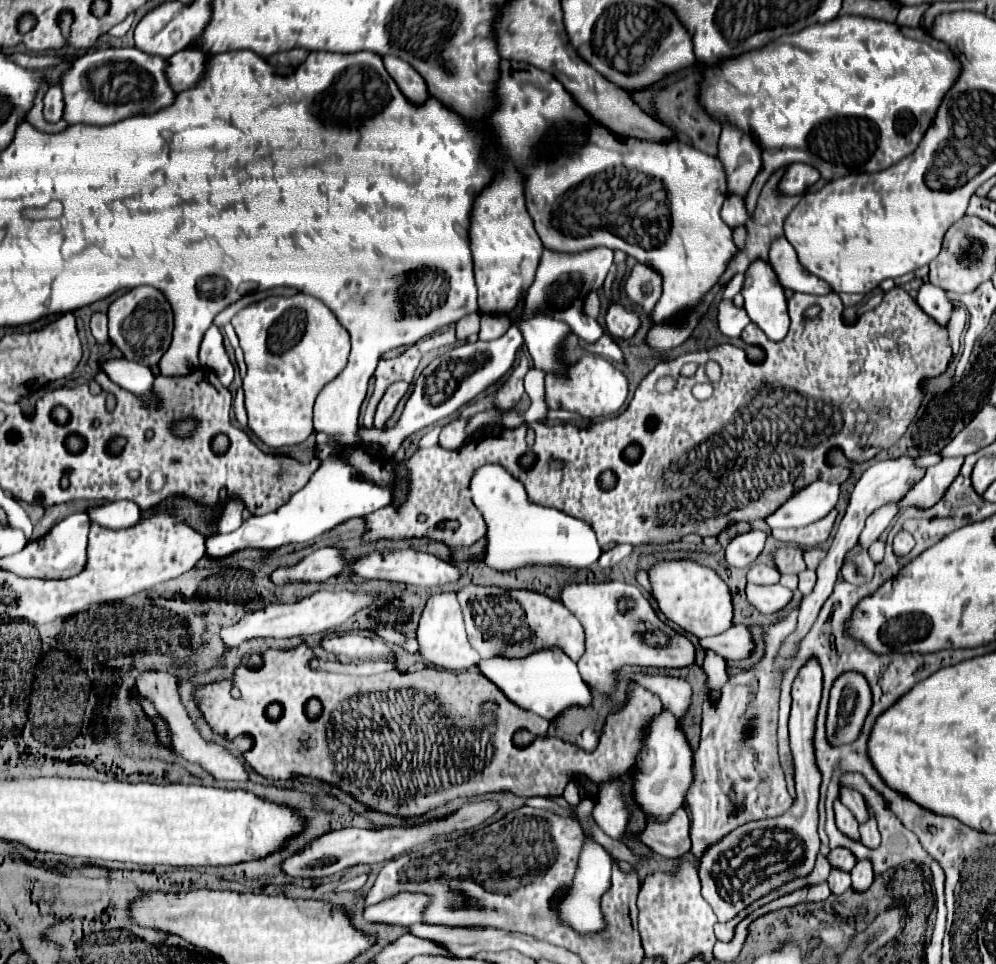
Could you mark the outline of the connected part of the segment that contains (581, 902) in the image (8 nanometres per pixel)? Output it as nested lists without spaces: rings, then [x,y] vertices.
[[[580,822],[588,840],[582,848],[582,856],[578,862],[578,872],[576,872],[576,880],[572,884],[572,888],[566,892],[566,896],[562,898],[562,902],[558,904],[560,916],[564,922],[568,922],[572,928],[576,928],[578,932],[592,932],[592,930],[600,930],[602,928],[602,916],[600,916],[600,898],[606,892],[606,888],[610,886],[610,854],[590,836],[586,822]]]

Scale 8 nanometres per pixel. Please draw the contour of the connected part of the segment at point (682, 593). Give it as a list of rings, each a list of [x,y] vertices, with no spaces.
[[[670,560],[656,564],[650,570],[650,580],[652,596],[656,598],[666,618],[696,634],[698,638],[720,634],[732,626],[732,598],[728,586],[714,570],[690,560]]]

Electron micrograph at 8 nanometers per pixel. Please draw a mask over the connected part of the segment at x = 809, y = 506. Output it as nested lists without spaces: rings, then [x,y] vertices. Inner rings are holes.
[[[816,480],[810,488],[802,488],[798,496],[792,496],[782,504],[780,512],[768,516],[766,522],[770,528],[804,528],[820,518],[824,518],[838,502],[840,485]]]

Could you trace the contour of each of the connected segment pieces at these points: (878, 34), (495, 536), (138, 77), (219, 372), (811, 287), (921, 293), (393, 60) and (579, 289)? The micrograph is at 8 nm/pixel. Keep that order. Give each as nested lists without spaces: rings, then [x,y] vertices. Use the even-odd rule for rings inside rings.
[[[838,16],[826,24],[814,24],[794,36],[766,44],[760,52],[748,52],[742,60],[726,60],[718,72],[706,68],[700,102],[720,120],[726,118],[752,136],[756,134],[762,148],[762,170],[744,198],[748,214],[754,216],[758,192],[774,168],[806,162],[830,182],[850,174],[886,170],[910,156],[960,72],[958,54],[948,44],[932,38],[924,28],[908,28],[862,16]]]
[[[486,464],[482,466],[470,484],[472,500],[482,510],[488,524],[488,548],[484,562],[498,572],[512,572],[526,566],[562,566],[584,570],[592,566],[602,550],[596,542],[594,530],[564,512],[544,508],[528,502],[524,486],[514,480],[502,466]]]
[[[106,48],[72,60],[60,80],[64,92],[64,120],[68,124],[108,126],[118,120],[152,114],[174,102],[174,92],[162,76],[166,60],[140,52],[138,48]]]
[[[210,326],[204,334],[202,346],[200,346],[200,364],[214,370],[218,380],[224,386],[230,386],[234,378],[234,368],[230,364],[228,352],[224,348],[224,338],[216,326]]]
[[[780,236],[772,242],[770,246],[768,262],[776,274],[778,274],[778,280],[784,288],[790,288],[794,292],[804,292],[804,294],[830,294],[830,286],[812,276],[796,258],[796,250],[792,248],[792,244]]]
[[[926,282],[920,290],[918,290],[918,304],[922,310],[926,310],[928,316],[932,316],[938,324],[946,326],[950,312],[952,312],[952,304],[946,298],[946,292],[942,288],[932,286],[930,282]]]
[[[384,56],[384,66],[408,100],[420,104],[428,98],[428,86],[424,78],[410,64],[400,60],[398,56]]]
[[[592,248],[592,250],[570,254],[570,256],[544,250],[534,284],[530,286],[530,292],[526,294],[526,300],[524,300],[524,314],[530,314],[532,310],[546,310],[554,318],[566,320],[572,332],[584,342],[590,342],[590,344],[596,342],[604,334],[604,330],[596,320],[584,316],[582,302],[588,292],[598,290],[604,284],[604,278],[612,266],[612,260],[614,260],[614,250],[610,248]]]

